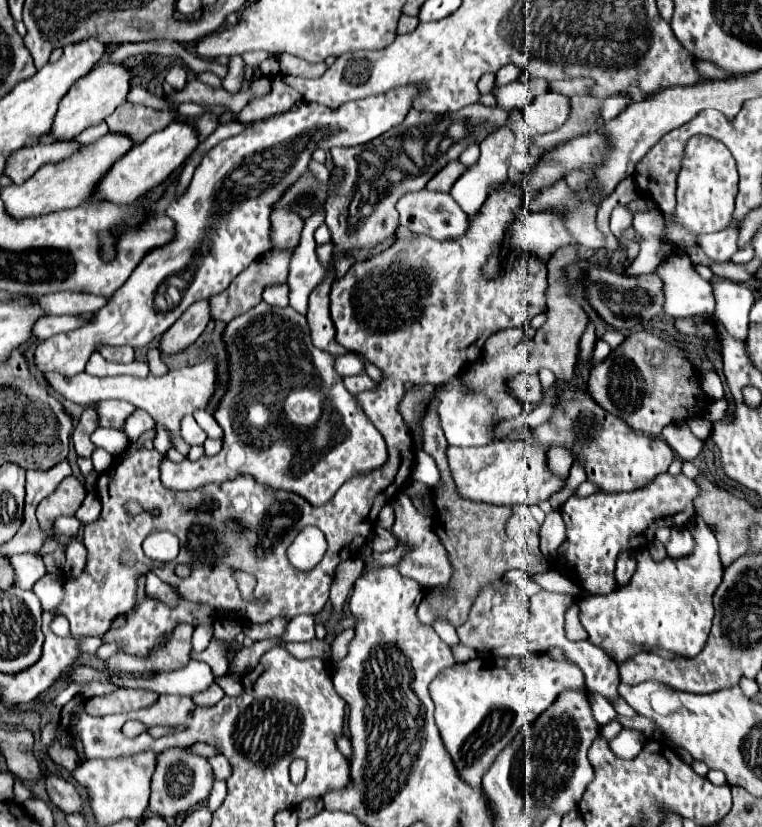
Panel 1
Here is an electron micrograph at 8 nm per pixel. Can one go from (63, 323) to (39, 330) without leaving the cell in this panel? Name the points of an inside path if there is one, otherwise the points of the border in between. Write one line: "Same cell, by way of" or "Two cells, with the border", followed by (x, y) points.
Same cell, by way of (44, 324)

